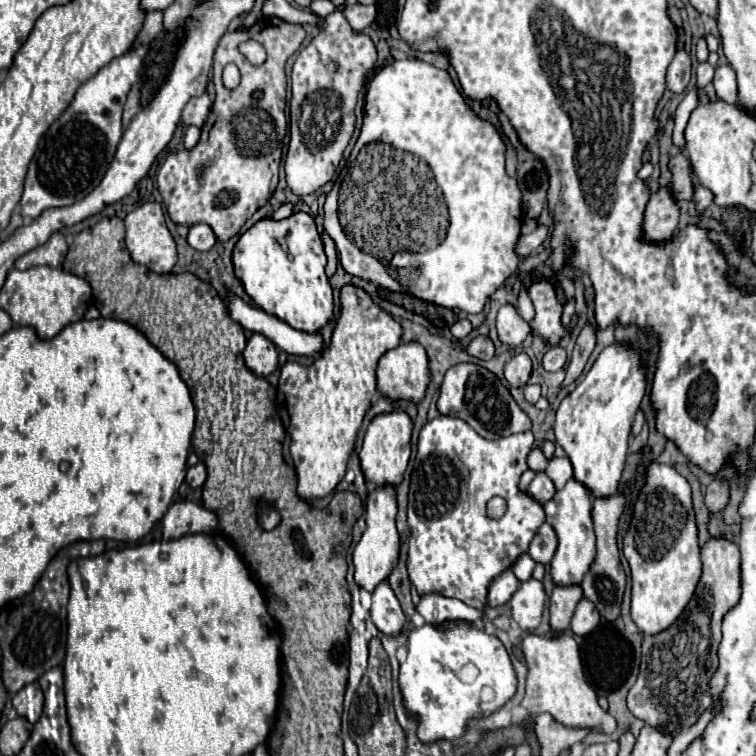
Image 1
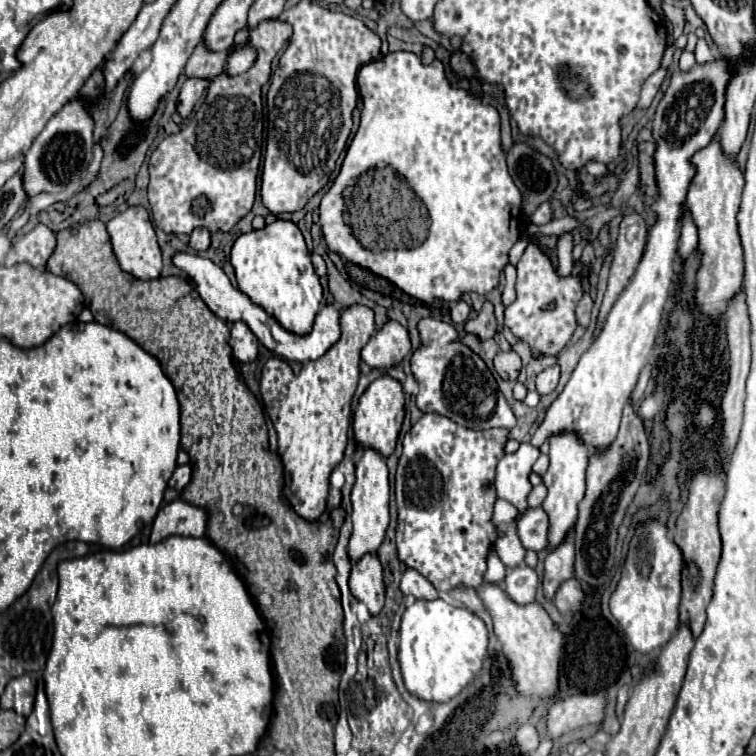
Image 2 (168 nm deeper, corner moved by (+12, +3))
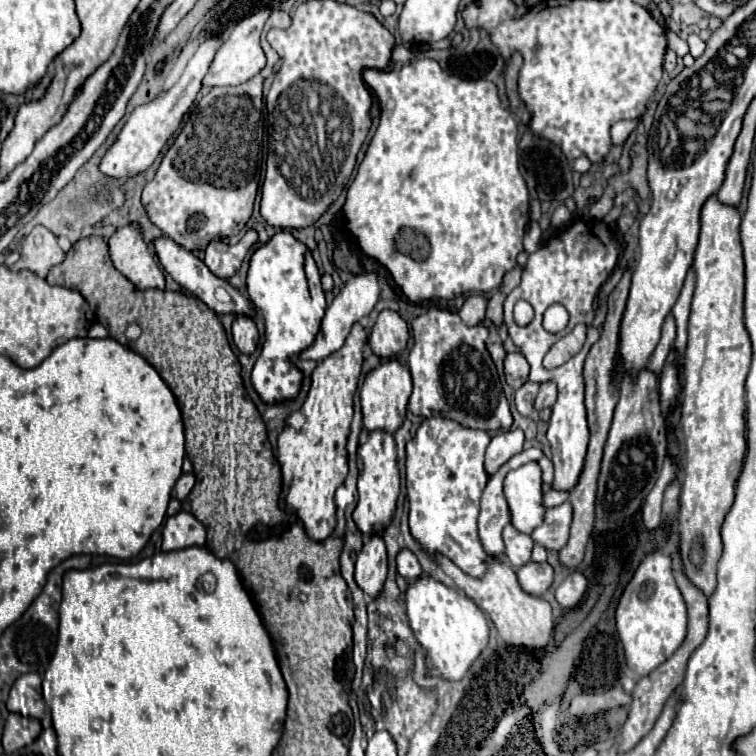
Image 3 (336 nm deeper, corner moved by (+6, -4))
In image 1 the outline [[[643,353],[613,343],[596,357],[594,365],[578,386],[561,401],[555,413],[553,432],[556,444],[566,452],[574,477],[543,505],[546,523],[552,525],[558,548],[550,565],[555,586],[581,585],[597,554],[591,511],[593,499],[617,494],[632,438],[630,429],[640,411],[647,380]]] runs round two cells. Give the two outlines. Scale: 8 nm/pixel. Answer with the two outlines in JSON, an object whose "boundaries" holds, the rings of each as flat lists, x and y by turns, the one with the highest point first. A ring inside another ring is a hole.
{"boundaries":[[[618,343,607,346,596,357,584,380,554,410,556,444,572,462,573,478,588,488,593,499,617,494,632,438,632,420,640,411,647,389,643,360,643,353,630,346]],[[571,478,564,488,557,490,554,497,543,505,546,523,552,525,558,538,558,548,550,565,551,578,555,586,581,585,589,565,597,554,591,511,593,496,588,488]]]}

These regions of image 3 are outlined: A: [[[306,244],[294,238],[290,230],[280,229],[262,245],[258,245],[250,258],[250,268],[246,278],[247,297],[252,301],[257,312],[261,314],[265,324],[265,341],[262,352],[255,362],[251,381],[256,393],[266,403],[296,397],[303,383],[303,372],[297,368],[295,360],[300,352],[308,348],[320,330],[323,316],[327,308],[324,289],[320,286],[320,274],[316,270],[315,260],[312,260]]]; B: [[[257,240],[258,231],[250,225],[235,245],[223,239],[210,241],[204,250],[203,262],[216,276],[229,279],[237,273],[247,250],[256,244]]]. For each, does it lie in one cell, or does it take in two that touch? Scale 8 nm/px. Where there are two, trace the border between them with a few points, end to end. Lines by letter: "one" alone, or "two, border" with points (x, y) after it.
A: one
B: one

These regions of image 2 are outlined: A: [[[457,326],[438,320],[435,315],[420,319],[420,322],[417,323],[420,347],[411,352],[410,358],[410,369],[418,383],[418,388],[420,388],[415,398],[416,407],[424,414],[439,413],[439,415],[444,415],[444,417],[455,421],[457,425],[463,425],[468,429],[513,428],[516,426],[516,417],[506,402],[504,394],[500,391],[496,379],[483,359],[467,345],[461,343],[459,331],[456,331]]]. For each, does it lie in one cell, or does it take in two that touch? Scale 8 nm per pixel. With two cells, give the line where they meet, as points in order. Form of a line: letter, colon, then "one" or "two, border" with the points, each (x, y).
A: one

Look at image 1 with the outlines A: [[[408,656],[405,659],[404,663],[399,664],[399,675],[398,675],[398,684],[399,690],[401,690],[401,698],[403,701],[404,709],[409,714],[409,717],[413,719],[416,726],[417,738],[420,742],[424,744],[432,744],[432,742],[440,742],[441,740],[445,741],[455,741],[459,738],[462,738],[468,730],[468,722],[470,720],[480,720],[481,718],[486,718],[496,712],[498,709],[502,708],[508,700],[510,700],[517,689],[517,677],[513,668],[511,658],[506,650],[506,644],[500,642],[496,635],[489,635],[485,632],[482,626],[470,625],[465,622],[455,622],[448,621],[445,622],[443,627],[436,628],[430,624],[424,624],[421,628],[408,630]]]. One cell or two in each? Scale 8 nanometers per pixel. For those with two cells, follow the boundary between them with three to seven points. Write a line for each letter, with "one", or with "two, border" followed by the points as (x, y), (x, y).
A: one

